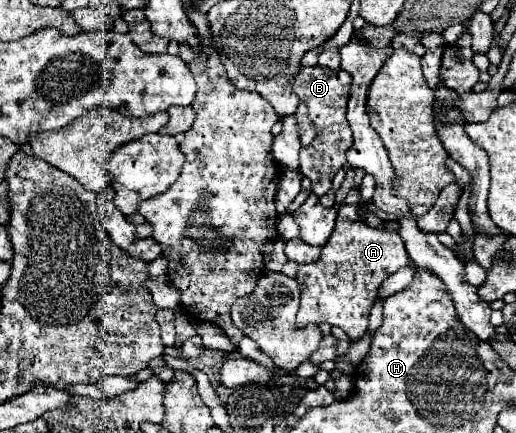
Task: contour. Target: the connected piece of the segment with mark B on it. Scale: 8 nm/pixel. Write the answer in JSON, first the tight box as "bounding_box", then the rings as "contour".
{"bounding_box":[293,66,353,196],"contour":[[[313,66],[313,68],[301,68],[295,82],[293,92],[299,98],[301,104],[307,106],[311,124],[315,126],[315,138],[313,142],[299,152],[301,158],[301,174],[311,180],[311,190],[317,196],[323,196],[331,190],[333,176],[339,172],[339,168],[345,166],[345,152],[353,148],[353,136],[349,122],[345,118],[347,112],[347,100],[351,92],[351,74],[345,70],[331,70],[327,66]]]}

